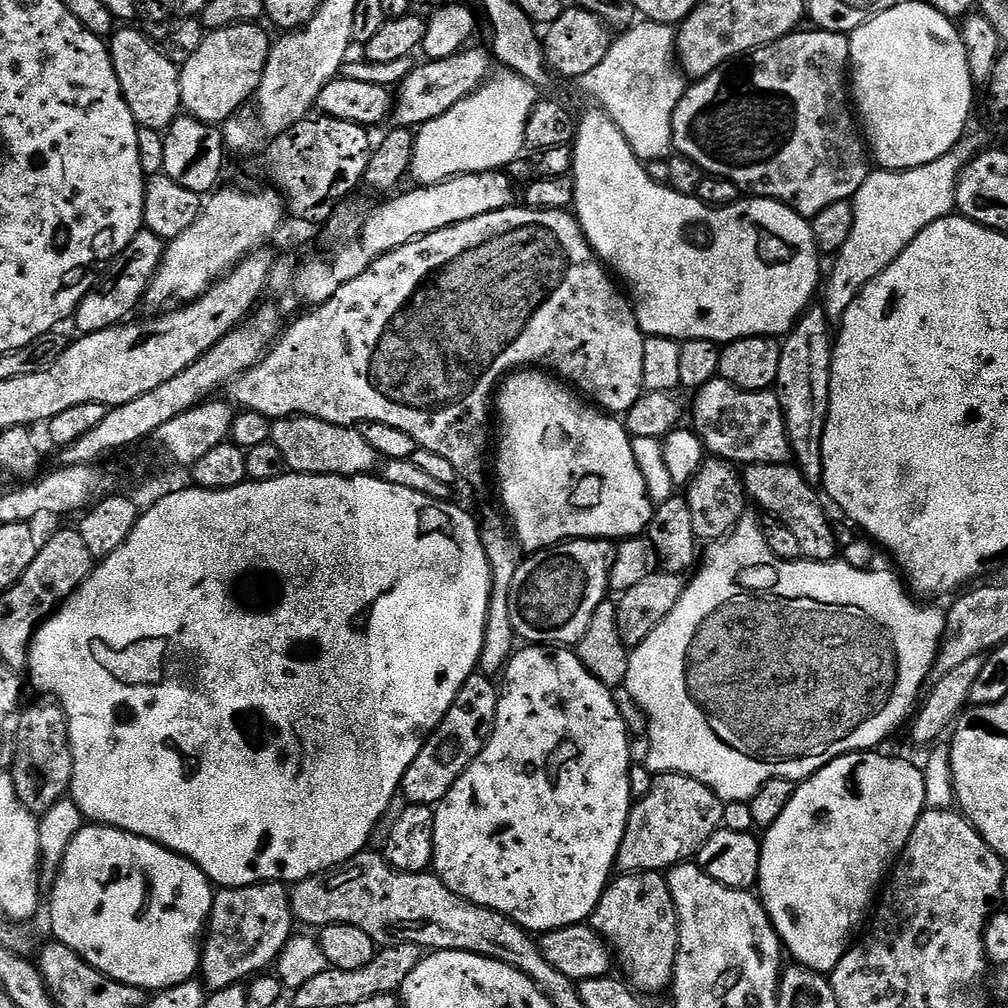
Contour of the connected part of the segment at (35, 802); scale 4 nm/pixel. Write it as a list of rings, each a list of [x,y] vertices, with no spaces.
[[[59,703],[32,704],[20,714],[16,757],[12,760],[10,775],[14,790],[26,806],[26,810],[42,814],[54,806],[54,802],[65,799],[72,787],[72,748],[68,744],[68,715]]]

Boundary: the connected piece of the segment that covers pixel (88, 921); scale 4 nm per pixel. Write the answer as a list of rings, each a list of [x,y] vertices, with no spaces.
[[[86,826],[74,838],[74,842],[70,842],[70,850],[66,850],[66,858],[56,876],[56,885],[50,890],[50,896],[52,896],[52,932],[56,935],[53,937],[70,950],[77,952],[85,962],[94,966],[102,974],[106,974],[118,982],[126,982],[130,986],[138,986],[145,990],[163,990],[185,984],[199,973],[202,951],[201,933],[205,931],[208,916],[212,912],[214,885],[193,860],[187,860],[184,856],[179,856],[178,853],[171,852],[170,849],[164,848],[152,840],[123,832],[120,828]]]

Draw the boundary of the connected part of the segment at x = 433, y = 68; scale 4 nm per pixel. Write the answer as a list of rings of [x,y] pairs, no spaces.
[[[465,47],[455,56],[435,62],[417,63],[412,71],[399,81],[400,93],[394,96],[394,120],[401,128],[419,129],[420,125],[446,114],[450,106],[458,106],[470,94],[474,94],[493,75],[494,60],[487,51],[480,48]]]

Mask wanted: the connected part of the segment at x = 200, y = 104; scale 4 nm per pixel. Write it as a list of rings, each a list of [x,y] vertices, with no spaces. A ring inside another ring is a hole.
[[[259,23],[232,24],[229,28],[214,28],[180,68],[180,102],[187,115],[213,126],[233,119],[244,103],[256,95],[256,87],[268,61],[270,39]]]

